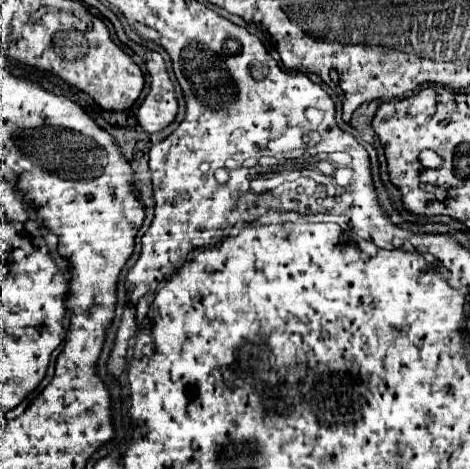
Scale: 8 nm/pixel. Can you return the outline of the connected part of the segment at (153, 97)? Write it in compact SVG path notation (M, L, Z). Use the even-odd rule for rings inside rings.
M151 52L151 56L145 58L145 64L151 76L151 90L139 106L137 120L147 134L155 134L175 120L177 98L163 58L157 52Z

